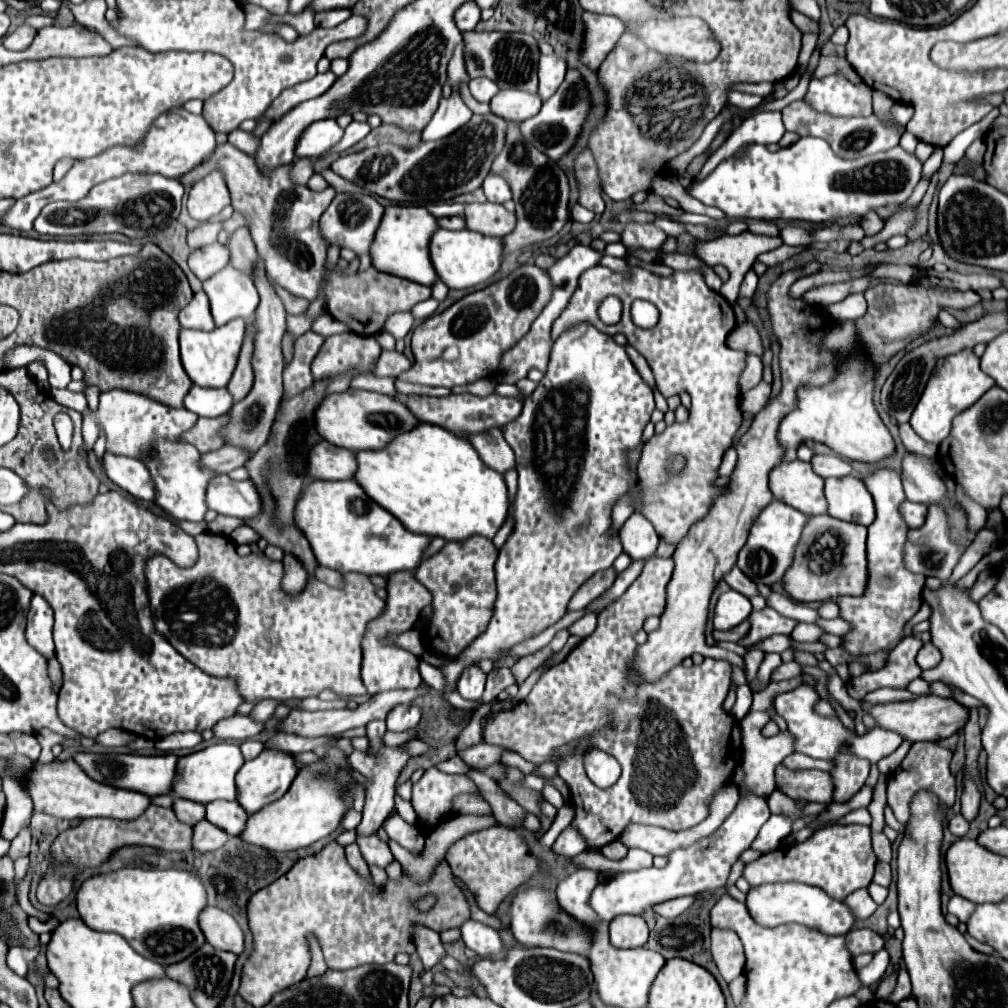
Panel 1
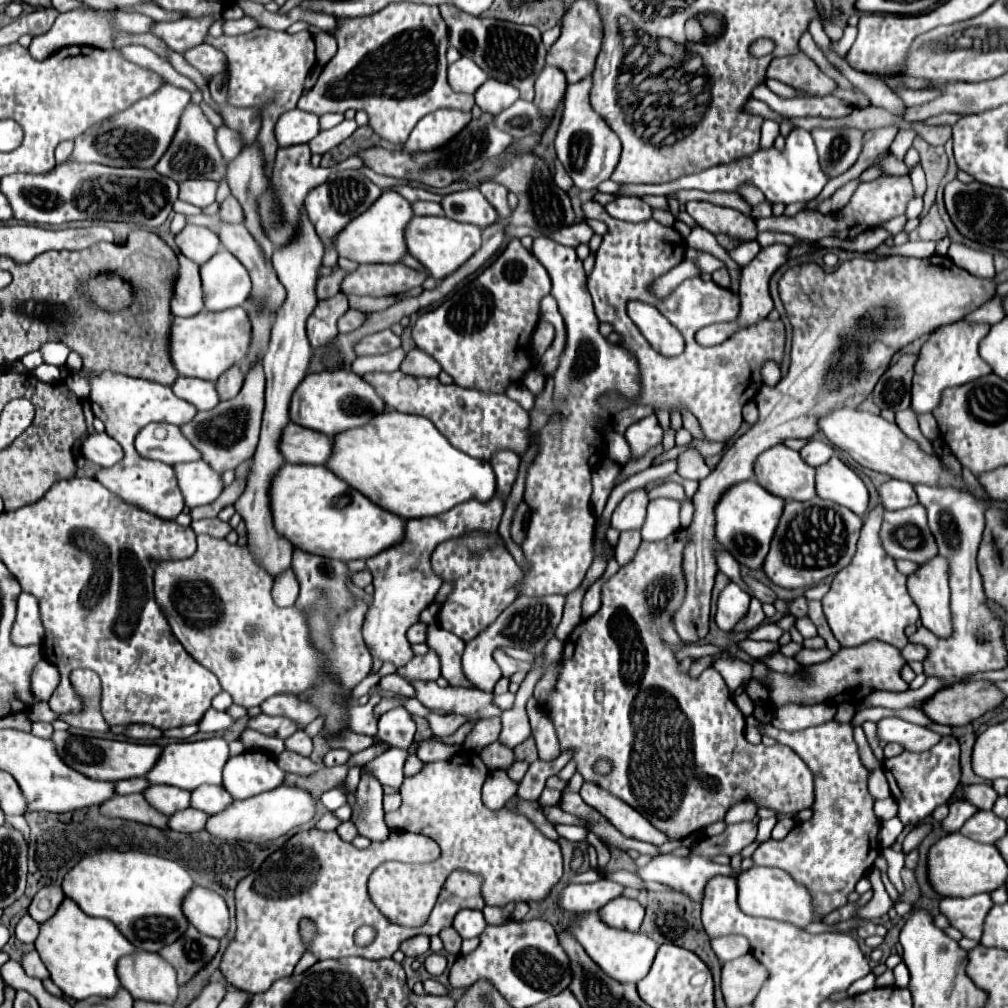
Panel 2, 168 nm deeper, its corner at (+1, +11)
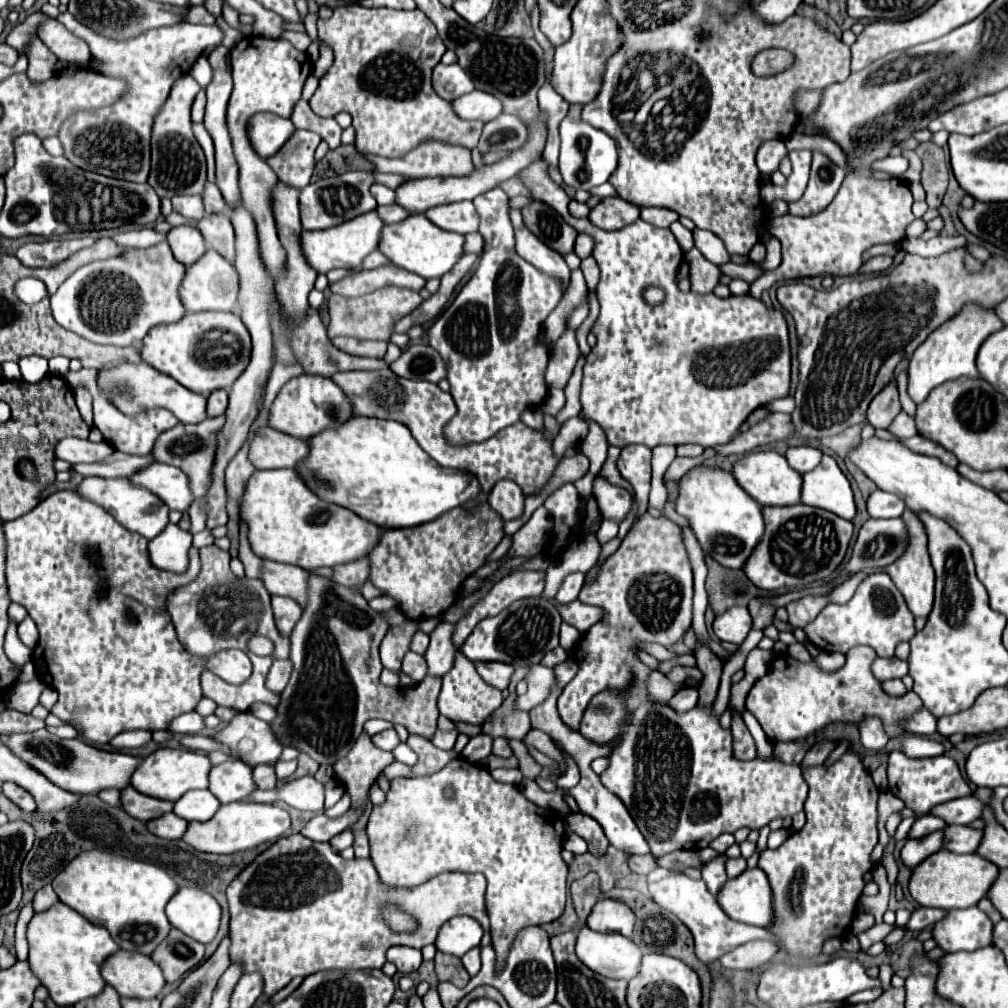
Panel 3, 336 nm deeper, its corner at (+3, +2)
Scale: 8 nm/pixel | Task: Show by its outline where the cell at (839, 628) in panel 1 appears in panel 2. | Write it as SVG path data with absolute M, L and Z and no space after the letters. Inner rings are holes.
M795 597L789 603L789 613L795 615L795 617L805 617L805 613L807 613L807 599L805 597Z

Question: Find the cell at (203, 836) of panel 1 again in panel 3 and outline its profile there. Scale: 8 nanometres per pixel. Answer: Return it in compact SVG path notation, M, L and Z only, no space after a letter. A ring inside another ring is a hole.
M165 814L165 818L157 818L153 822L147 822L147 826L149 826L149 832L157 834L159 838L179 840L185 834L189 822L185 822L177 814Z

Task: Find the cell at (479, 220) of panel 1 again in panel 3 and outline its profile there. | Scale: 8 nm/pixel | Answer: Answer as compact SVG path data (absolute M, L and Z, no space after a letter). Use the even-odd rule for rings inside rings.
M455 202L445 206L435 206L425 212L425 216L439 228L457 232L457 234L471 234L479 230L479 214L473 202Z

